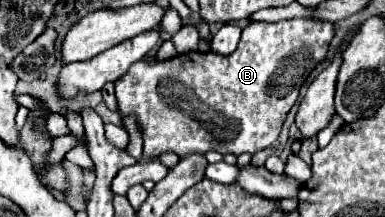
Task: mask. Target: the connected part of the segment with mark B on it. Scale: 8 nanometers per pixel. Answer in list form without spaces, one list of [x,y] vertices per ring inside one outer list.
[[[284,20],[284,22],[276,22],[276,24],[270,24],[270,22],[250,22],[244,30],[242,30],[242,38],[240,38],[240,44],[238,48],[228,54],[228,56],[222,56],[222,54],[216,54],[216,52],[188,52],[188,54],[180,54],[172,60],[166,60],[166,62],[160,62],[160,60],[152,60],[152,62],[146,62],[146,60],[138,60],[136,64],[132,64],[132,68],[128,68],[128,72],[118,78],[114,82],[114,90],[116,90],[116,98],[118,98],[118,112],[120,116],[130,116],[130,114],[136,114],[140,118],[140,124],[144,128],[144,150],[142,150],[142,160],[152,160],[152,158],[158,158],[162,152],[176,152],[178,156],[186,156],[190,152],[208,152],[208,150],[216,150],[220,154],[242,154],[242,152],[258,152],[258,150],[264,150],[268,146],[272,146],[280,134],[280,128],[286,120],[286,114],[290,112],[290,108],[296,104],[298,100],[298,94],[300,94],[300,88],[302,84],[306,82],[306,78],[310,76],[310,72],[322,62],[326,60],[328,56],[328,46],[334,38],[334,24],[328,22],[328,20]]]

